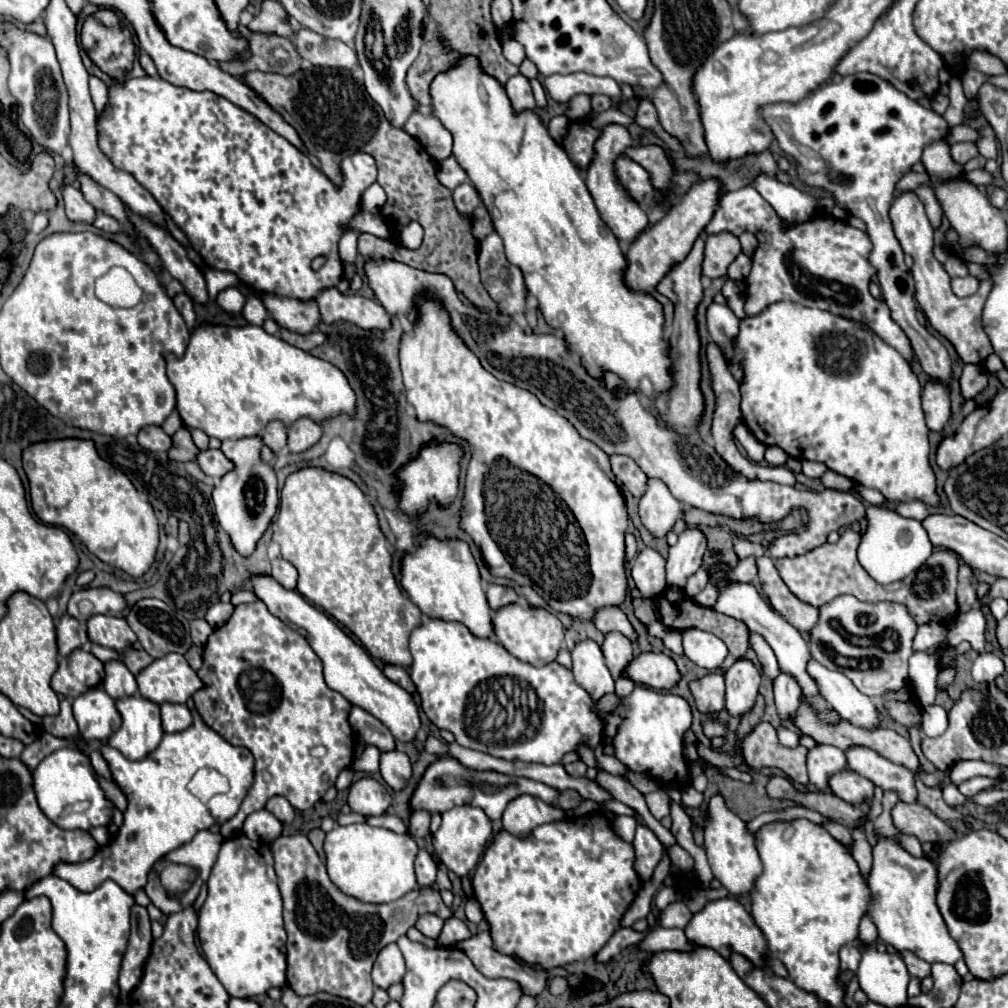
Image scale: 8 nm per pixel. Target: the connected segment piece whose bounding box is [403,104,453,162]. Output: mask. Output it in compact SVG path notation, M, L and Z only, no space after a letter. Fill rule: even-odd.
M415 104L415 110L403 124L403 130L409 136L413 136L425 148L425 152L437 162L451 156L453 150L451 132L439 122L435 114L423 114L419 104Z

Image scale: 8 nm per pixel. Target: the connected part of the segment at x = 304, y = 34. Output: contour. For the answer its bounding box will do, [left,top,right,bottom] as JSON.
[293,28,357,68]

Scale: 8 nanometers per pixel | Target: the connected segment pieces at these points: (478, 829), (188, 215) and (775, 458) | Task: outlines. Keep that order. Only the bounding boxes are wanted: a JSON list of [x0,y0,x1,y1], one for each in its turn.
[[433,806,493,876],[97,76,377,300],[765,446,789,466]]

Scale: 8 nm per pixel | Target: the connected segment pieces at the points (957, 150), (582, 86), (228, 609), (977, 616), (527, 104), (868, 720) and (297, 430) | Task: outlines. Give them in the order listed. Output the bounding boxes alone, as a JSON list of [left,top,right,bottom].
[[951,142,977,164],[543,72,623,106],[205,601,235,628],[947,582,991,652],[505,76,535,114],[809,660,881,730],[287,420,321,452]]

